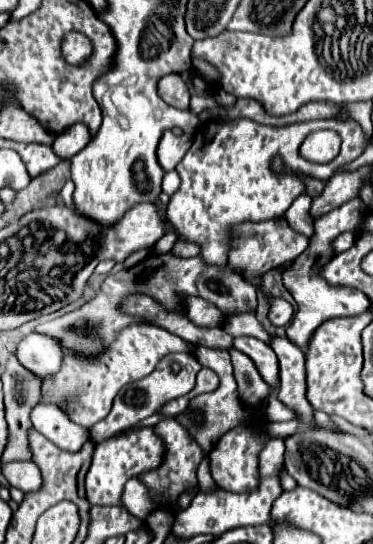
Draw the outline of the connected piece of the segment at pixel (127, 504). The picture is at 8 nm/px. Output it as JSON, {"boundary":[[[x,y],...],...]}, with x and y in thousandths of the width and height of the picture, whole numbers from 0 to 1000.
{"boundary":[[[357,877],[357,881],[346,881],[335,888],[324,917],[330,917],[324,932],[335,939],[351,939],[351,947],[378,954],[378,958],[389,958],[399,939],[416,932],[405,914],[399,914],[399,906],[394,906],[394,899],[389,899],[389,892],[367,877]]]}

